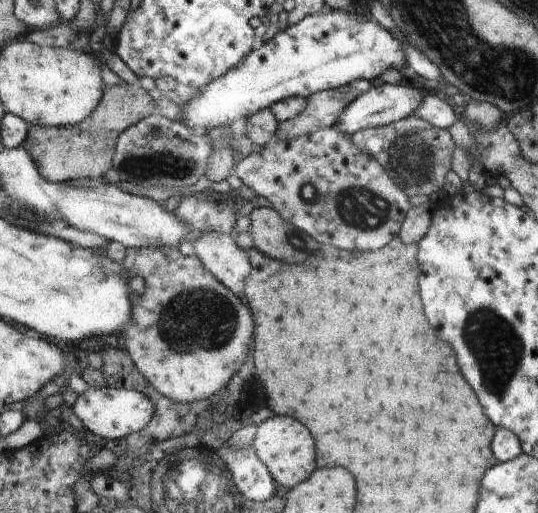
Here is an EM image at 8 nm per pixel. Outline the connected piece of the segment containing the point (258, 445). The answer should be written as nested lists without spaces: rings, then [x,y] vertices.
[[[271,417],[262,421],[256,427],[255,439],[253,440],[256,454],[261,463],[272,472],[273,479],[279,485],[292,488],[299,486],[301,482],[309,479],[315,473],[315,443],[305,425],[291,417]]]

